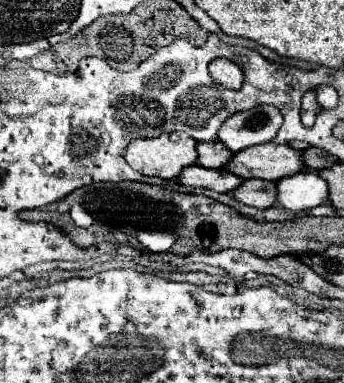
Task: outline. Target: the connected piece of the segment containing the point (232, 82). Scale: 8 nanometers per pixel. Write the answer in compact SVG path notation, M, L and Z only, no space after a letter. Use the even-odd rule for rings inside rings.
M216 58L214 62L210 62L210 74L216 82L220 82L232 90L240 88L244 82L244 74L242 74L240 66L232 64L232 60L226 60L226 58Z

